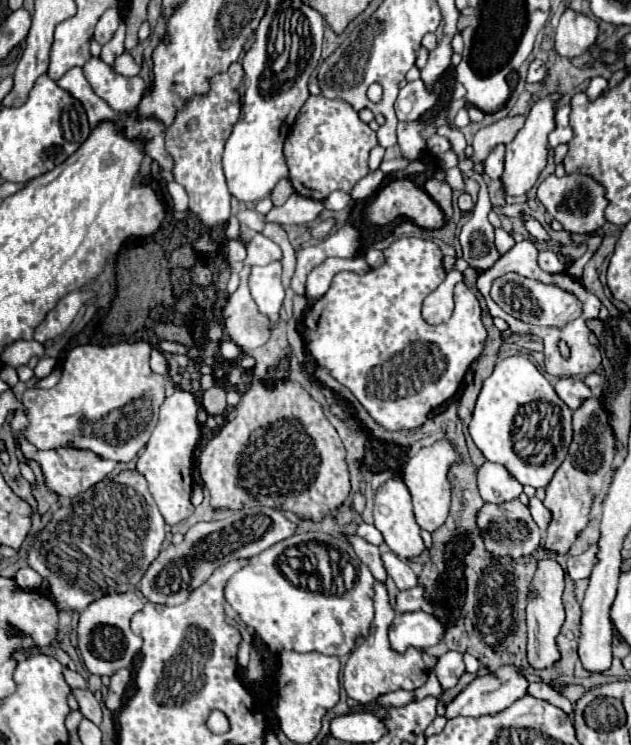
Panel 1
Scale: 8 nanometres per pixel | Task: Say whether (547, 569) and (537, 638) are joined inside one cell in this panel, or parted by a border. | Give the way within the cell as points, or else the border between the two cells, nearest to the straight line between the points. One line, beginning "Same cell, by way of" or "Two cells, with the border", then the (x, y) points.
Same cell, by way of (546, 604)

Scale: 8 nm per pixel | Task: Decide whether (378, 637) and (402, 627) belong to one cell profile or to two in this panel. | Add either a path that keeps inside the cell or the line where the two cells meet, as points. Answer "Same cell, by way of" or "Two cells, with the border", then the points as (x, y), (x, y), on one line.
Two cells, with the border (396, 614), (396, 618), (393, 620), (392, 626), (389, 628), (388, 631), (389, 646), (392, 648), (392, 651), (396, 651)

